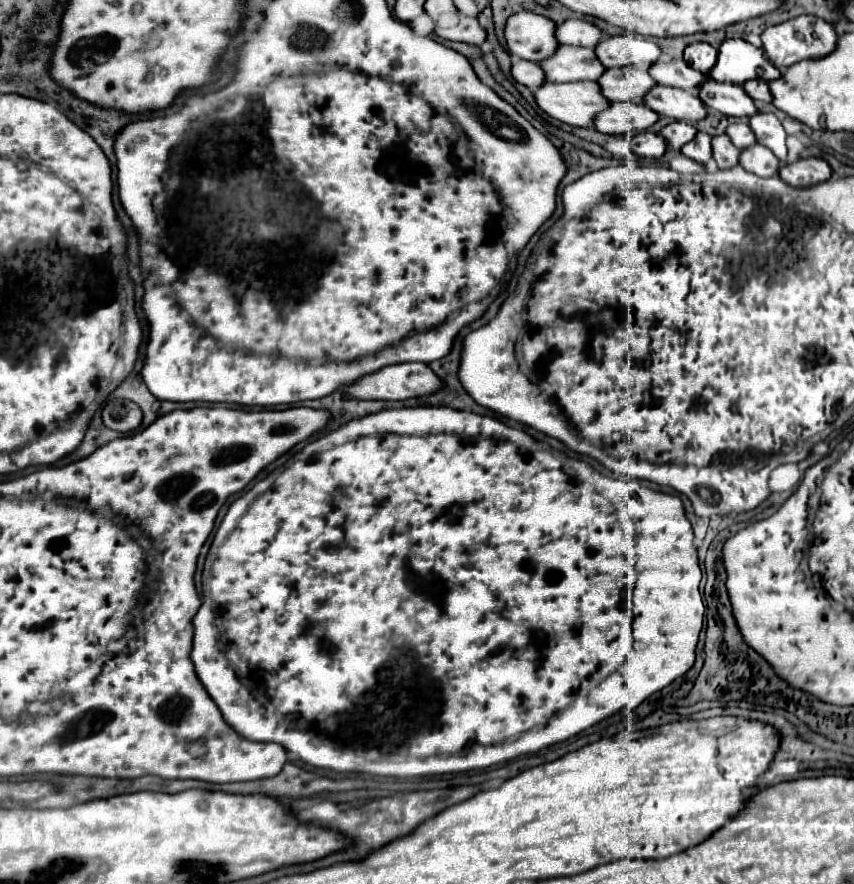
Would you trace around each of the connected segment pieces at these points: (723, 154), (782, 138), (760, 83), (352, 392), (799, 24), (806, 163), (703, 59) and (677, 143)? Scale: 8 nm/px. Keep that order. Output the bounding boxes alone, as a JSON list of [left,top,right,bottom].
[[712,134,740,170],[750,112,786,160],[744,80,772,102],[344,362,444,400],[762,16,836,68],[780,158,832,188],[684,42,718,74],[660,122,696,150]]

